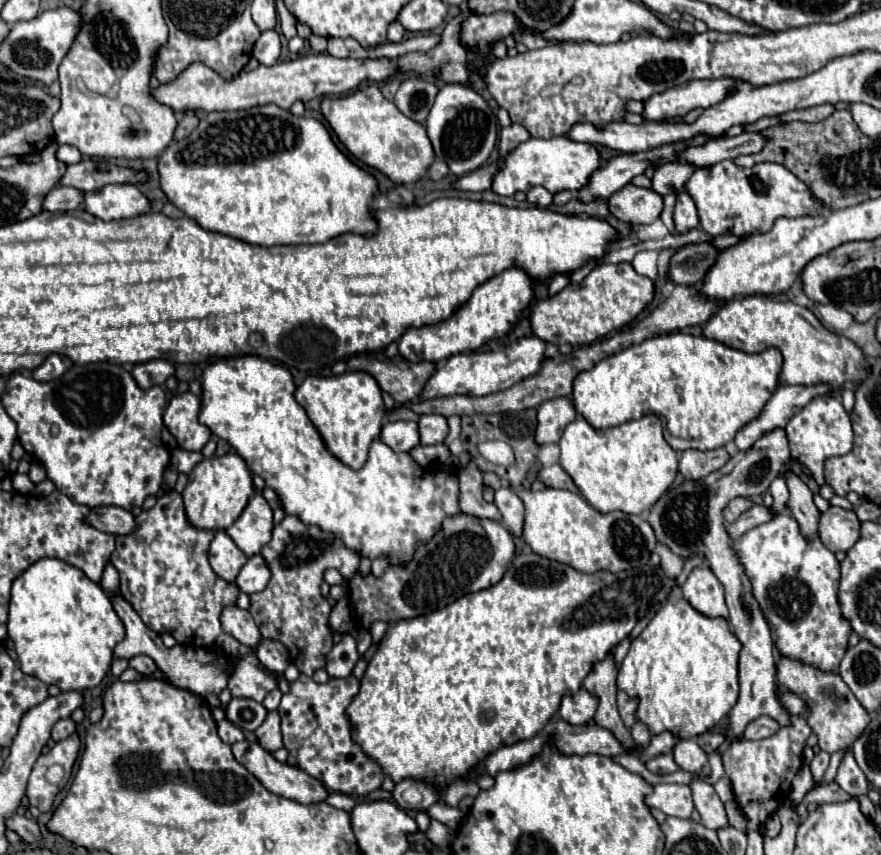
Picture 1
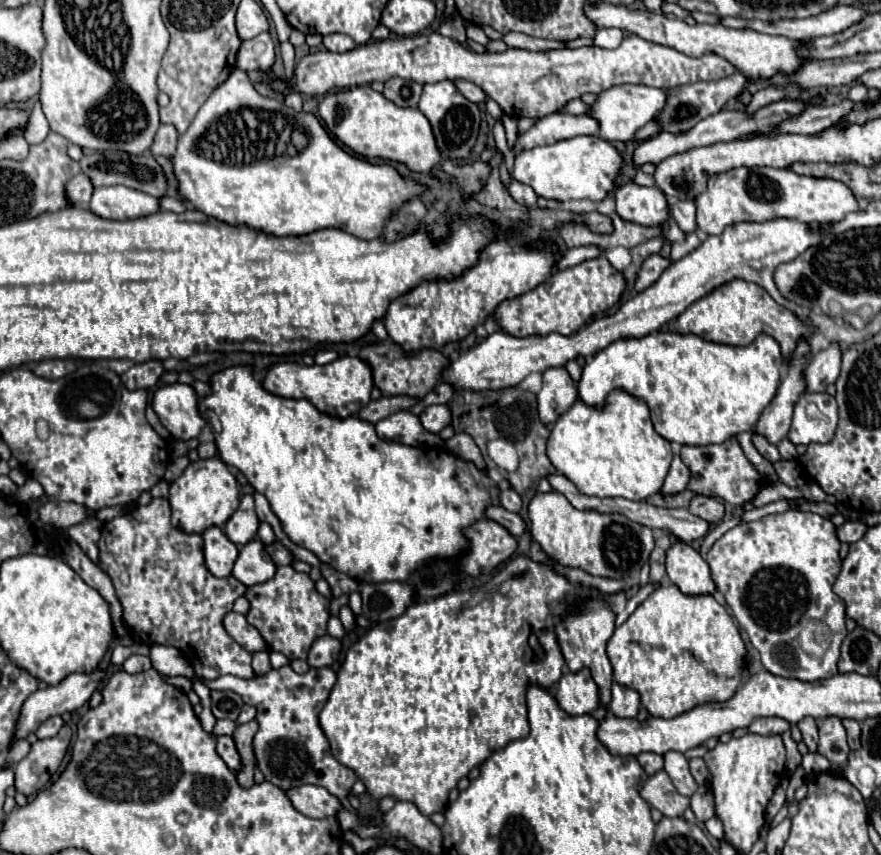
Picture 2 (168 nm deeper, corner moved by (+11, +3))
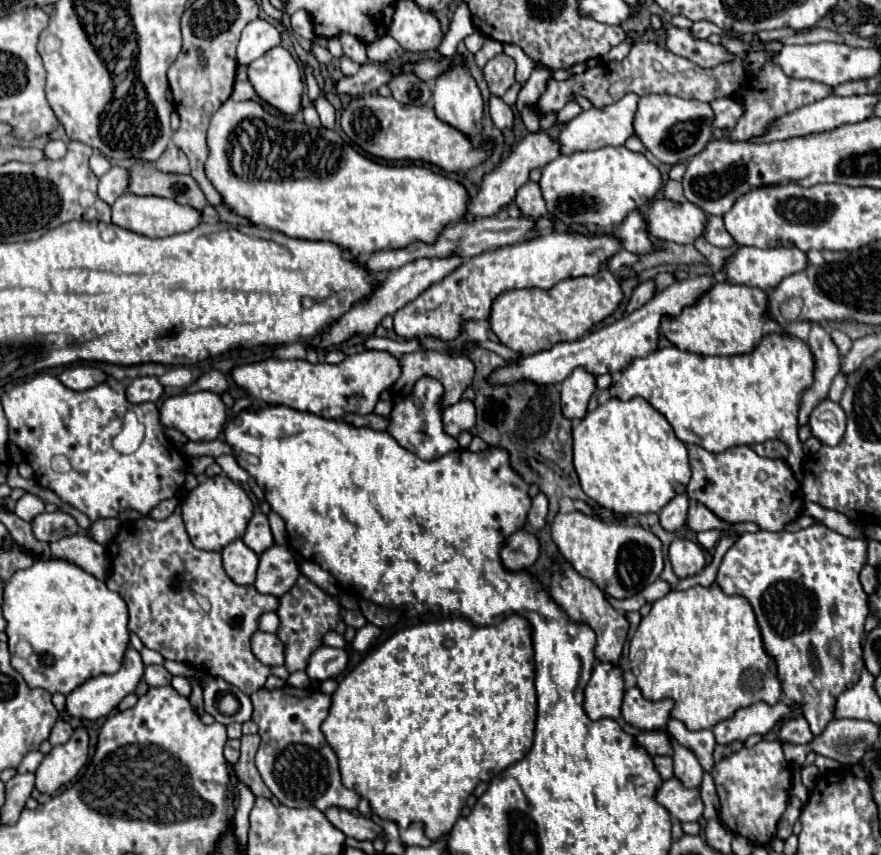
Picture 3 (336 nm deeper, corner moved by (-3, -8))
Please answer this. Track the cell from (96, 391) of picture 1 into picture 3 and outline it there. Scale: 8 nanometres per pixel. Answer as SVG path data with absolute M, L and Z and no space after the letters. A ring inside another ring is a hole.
M38 374L30 382L14 386L10 392L2 396L4 414L10 422L10 440L24 452L26 462L34 468L34 480L56 492L64 502L72 504L80 512L84 512L90 520L98 518L116 518L122 510L138 510L140 514L148 514L154 506L158 506L162 500L172 498L182 486L186 478L186 462L184 458L170 448L168 438L164 436L164 430L158 420L158 408L154 402L144 402L132 406L124 396L124 386L118 384L114 378L108 378L104 384L84 390L84 392L72 392L70 388L64 388L60 380L52 374ZM126 410L134 410L138 414L138 420L146 424L146 438L142 446L134 454L120 454L112 448L112 438L120 430L120 422ZM56 454L64 454L70 460L70 472L54 472L50 466L50 460Z

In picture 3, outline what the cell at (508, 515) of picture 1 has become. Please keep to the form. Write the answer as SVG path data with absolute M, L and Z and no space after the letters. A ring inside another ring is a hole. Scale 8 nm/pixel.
M538 494L532 500L532 508L528 512L528 526L538 532L546 524L546 516L548 516L548 498L544 494Z

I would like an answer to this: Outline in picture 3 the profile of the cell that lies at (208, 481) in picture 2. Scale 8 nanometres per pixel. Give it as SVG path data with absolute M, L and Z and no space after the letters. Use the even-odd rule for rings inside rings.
M226 476L206 478L204 482L198 484L196 490L190 490L186 500L182 502L182 518L192 544L200 550L216 550L216 552L222 550L232 540L244 536L246 526L252 518L252 510L254 510L252 500L244 492L244 488Z

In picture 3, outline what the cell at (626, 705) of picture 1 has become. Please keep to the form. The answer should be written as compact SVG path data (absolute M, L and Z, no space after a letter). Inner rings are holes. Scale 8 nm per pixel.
M634 686L634 688L628 688L624 694L622 718L644 732L666 732L672 706L674 702L670 698L656 700L656 702L646 700L640 688Z

